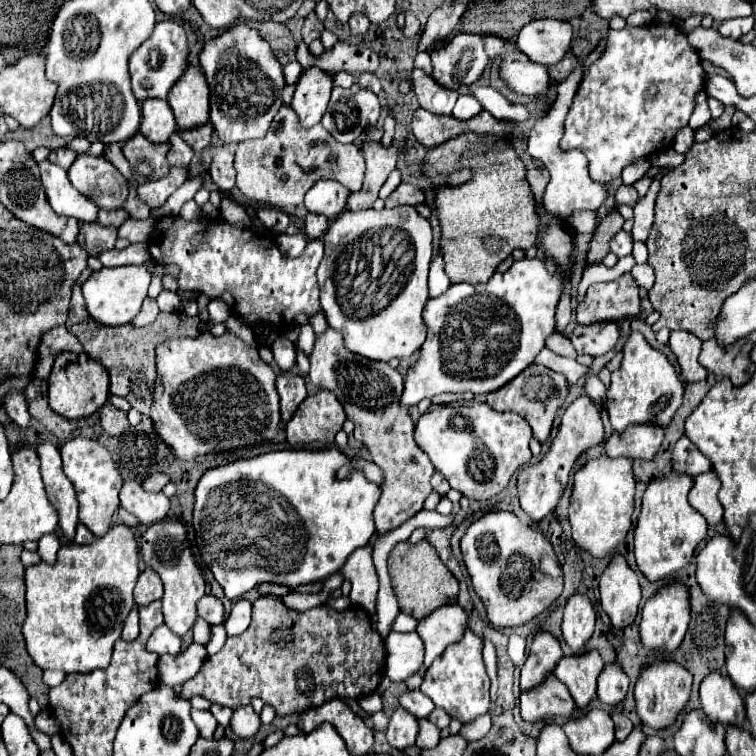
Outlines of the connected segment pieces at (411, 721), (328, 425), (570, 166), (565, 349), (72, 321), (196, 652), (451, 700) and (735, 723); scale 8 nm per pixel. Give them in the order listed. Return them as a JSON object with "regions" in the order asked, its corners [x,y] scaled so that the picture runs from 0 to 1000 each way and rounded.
{"regions":[[[[529,935],[516,948],[516,959],[513,959],[513,967],[511,967],[511,978],[513,978],[513,983],[521,991],[534,993],[537,988],[545,988],[548,985],[550,967],[553,967],[550,951]]],[[[421,517],[399,530],[389,552],[378,562],[378,581],[384,589],[429,586],[439,589],[442,575],[452,567],[458,549],[452,533],[431,517]]],[[[765,83],[765,89],[754,97],[754,102],[741,110],[735,115],[735,131],[730,134],[730,139],[722,144],[722,149],[717,152],[717,157],[712,157],[701,173],[701,184],[698,184],[698,202],[704,208],[709,208],[712,213],[720,216],[720,221],[728,226],[728,242],[720,253],[720,274],[725,282],[730,282],[735,290],[741,290],[743,295],[751,295],[751,290],[762,282],[762,279],[775,279],[775,276],[791,276],[802,261],[804,261],[804,250],[799,242],[791,242],[780,234],[778,226],[778,210],[770,200],[758,197],[754,200],[743,200],[738,194],[738,187],[743,184],[746,176],[746,157],[754,147],[759,123],[765,118],[765,107],[770,102],[770,83]]],[[[730,440],[730,443],[722,448],[722,459],[730,462],[733,467],[738,467],[738,470],[746,470],[746,472],[754,472],[754,475],[762,472],[762,464],[759,464],[759,459],[754,456],[754,451],[751,451],[749,446],[738,443],[738,440]]],[[[101,374],[95,382],[95,398],[93,398],[87,435],[103,446],[114,470],[122,478],[138,483],[138,488],[146,496],[146,520],[164,525],[185,549],[198,552],[198,536],[201,536],[204,515],[206,515],[206,459],[228,446],[259,446],[265,440],[265,422],[249,419],[241,411],[225,414],[225,417],[212,414],[212,419],[201,430],[188,433],[188,435],[183,435],[177,430],[140,435],[140,433],[124,427],[122,419],[116,419],[106,377]]],[[[251,851],[251,856],[230,869],[212,869],[209,896],[217,906],[233,909],[251,896],[257,896],[272,872],[272,856],[265,851]]],[[[619,832],[614,835],[608,848],[587,858],[585,869],[574,872],[556,906],[556,914],[566,919],[579,938],[587,938],[595,948],[606,951],[608,956],[622,956],[630,948],[648,940],[646,911],[648,911],[648,898],[643,893],[643,882],[638,872],[638,845]]],[[[939,890],[926,906],[926,930],[939,956],[955,956],[958,962],[984,962],[987,935],[984,925],[966,906],[955,890]]]]}

